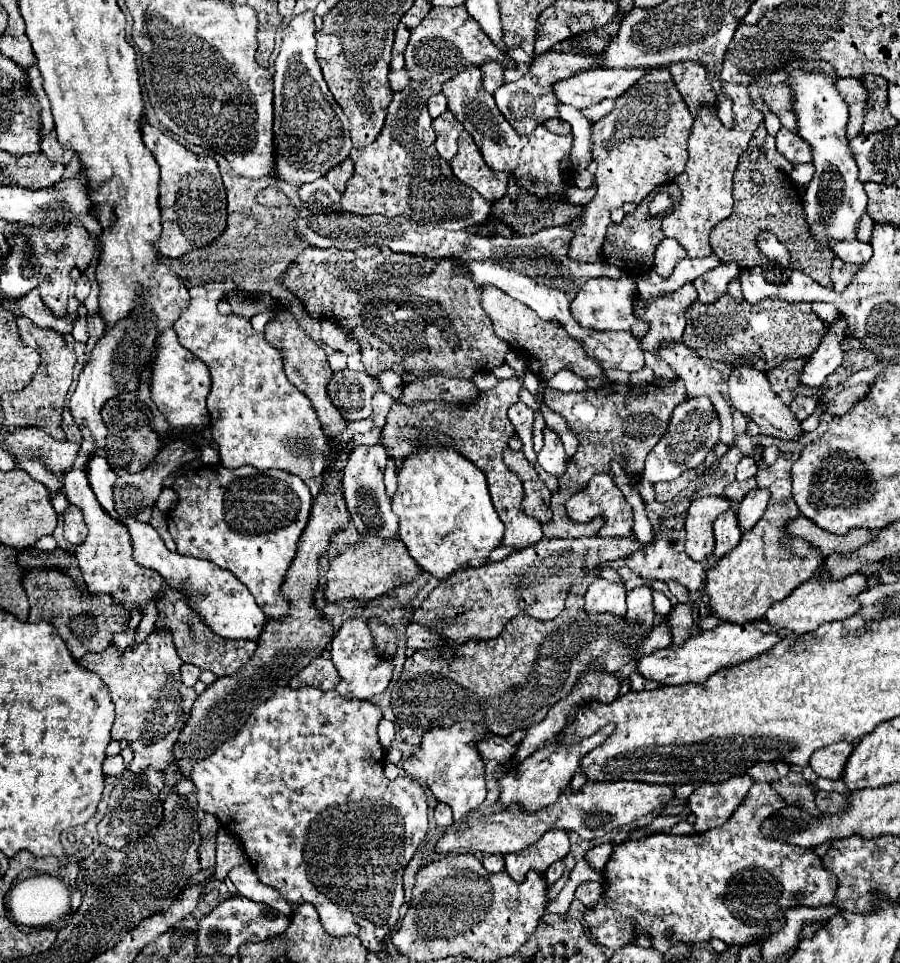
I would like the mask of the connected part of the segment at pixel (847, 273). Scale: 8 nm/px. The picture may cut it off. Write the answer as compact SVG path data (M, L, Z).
M834 259L832 267L830 267L830 279L832 279L834 291L844 291L858 269L860 269L860 265L850 265L850 263L844 263L840 259Z

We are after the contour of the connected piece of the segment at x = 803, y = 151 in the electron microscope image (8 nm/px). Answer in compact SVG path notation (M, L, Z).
M784 127L776 135L776 149L792 165L800 165L800 163L810 163L812 161L812 153L810 153L808 145L804 141L800 141L800 137L794 131L788 131Z

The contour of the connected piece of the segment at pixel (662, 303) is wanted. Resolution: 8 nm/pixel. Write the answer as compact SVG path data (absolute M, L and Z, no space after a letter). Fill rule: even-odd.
M684 283L674 293L658 295L644 305L640 305L640 297L636 295L634 301L634 313L640 313L642 319L650 321L650 331L644 339L640 339L640 345L644 351L656 353L656 349L662 343L668 341L680 341L686 325L686 309L696 301L696 289L692 283Z

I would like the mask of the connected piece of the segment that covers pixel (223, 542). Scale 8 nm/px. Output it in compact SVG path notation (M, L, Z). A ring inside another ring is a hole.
M218 463L184 473L172 487L178 493L178 503L172 511L168 511L168 531L176 541L176 551L180 555L192 555L196 559L220 563L220 567L234 573L250 589L258 607L264 611L266 621L282 621L288 615L290 605L282 597L280 587L296 555L296 543L308 523L312 509L312 495L306 483L288 471L260 471L250 465L228 469Z

